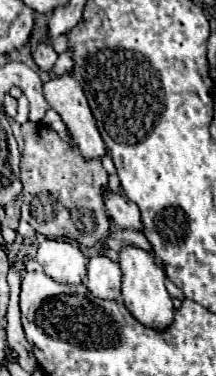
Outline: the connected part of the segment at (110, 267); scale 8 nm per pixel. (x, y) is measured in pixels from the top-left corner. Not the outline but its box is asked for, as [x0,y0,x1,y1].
[88,255,122,299]

